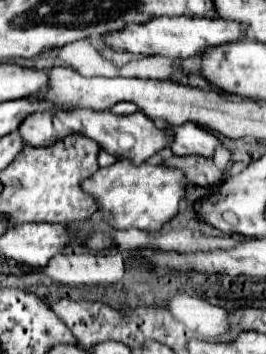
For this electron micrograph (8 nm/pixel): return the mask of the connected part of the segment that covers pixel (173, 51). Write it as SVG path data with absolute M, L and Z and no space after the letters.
M159 16L145 24L125 26L121 30L105 34L105 44L117 52L133 52L143 56L169 56L169 58L193 58L199 56L209 46L219 46L227 42L237 42L245 36L245 26L239 22L229 22L223 18L187 18L187 16Z

